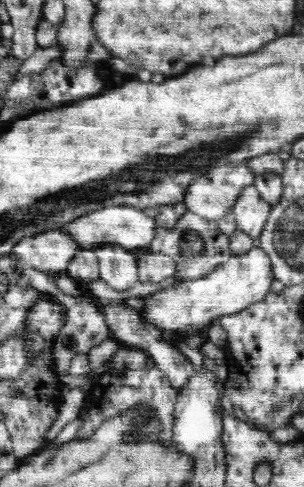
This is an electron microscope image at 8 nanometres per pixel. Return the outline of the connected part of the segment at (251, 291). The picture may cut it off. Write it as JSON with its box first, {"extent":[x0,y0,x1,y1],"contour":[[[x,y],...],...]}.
{"extent":[140,245,275,334],"contour":[[[254,245],[247,253],[232,255],[223,265],[218,265],[212,273],[199,280],[187,281],[177,288],[155,291],[143,298],[144,309],[140,313],[150,324],[175,334],[183,327],[193,327],[196,331],[220,317],[239,313],[251,304],[257,304],[271,293],[275,280],[273,262],[269,254]]]}

